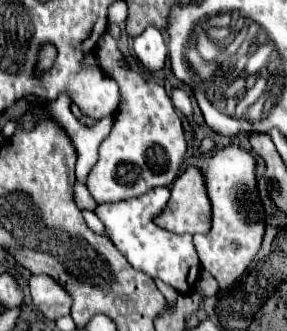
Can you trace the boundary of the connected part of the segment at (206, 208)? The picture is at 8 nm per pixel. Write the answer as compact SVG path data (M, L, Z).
M188 166L172 184L172 196L166 212L156 218L156 224L176 234L208 234L212 226L212 206L202 178L202 170Z

